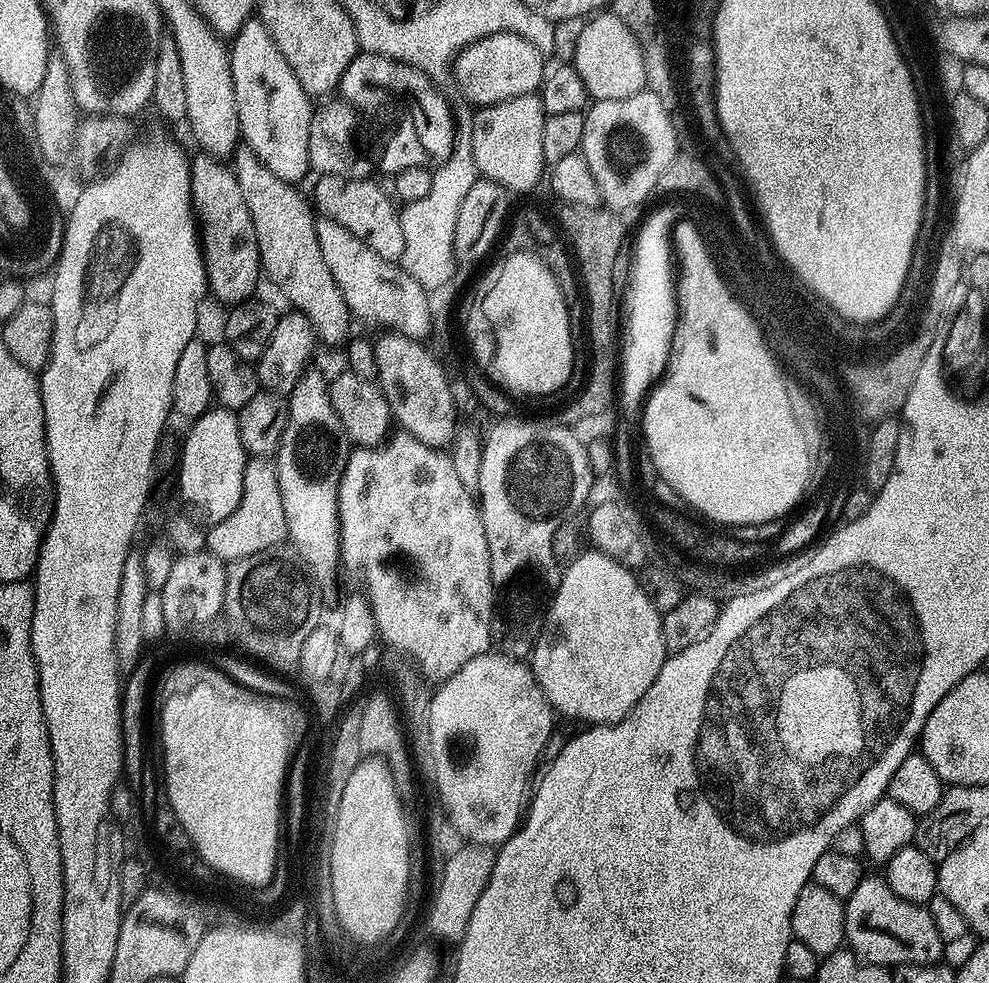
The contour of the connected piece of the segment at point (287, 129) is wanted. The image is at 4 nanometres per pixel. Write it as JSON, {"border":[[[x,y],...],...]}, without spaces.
{"border":[[[250,18],[230,40],[230,70],[234,74],[234,98],[238,102],[238,122],[243,143],[282,182],[299,185],[304,175],[309,175],[308,151],[310,150],[310,122],[314,111],[313,101],[298,82],[290,62],[282,58],[278,42],[266,30],[259,18]]]}

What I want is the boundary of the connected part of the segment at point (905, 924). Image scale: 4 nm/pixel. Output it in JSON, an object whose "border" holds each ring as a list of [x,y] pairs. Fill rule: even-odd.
{"border":[[[865,875],[862,882],[858,882],[854,894],[850,894],[844,901],[844,939],[847,947],[855,952],[860,959],[868,964],[883,964],[885,966],[899,966],[901,964],[922,964],[925,966],[939,965],[944,956],[946,942],[938,934],[938,926],[934,926],[934,918],[928,913],[927,907],[914,902],[906,902],[906,898],[898,898],[894,890],[884,881],[883,875]]]}

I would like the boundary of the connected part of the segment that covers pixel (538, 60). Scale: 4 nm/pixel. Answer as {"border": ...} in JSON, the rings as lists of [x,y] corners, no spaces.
{"border":[[[499,32],[498,34],[490,34],[486,38],[482,38],[473,44],[467,44],[458,55],[456,61],[452,64],[450,73],[451,79],[456,79],[456,88],[475,106],[483,106],[486,104],[497,104],[498,102],[506,102],[510,98],[518,98],[519,96],[533,95],[543,84],[546,75],[545,57],[540,55],[530,42],[526,42],[526,38],[522,38],[513,32]]]}

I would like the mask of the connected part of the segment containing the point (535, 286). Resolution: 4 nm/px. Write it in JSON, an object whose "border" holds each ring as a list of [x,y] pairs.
{"border":[[[517,251],[503,259],[504,265],[491,277],[496,288],[488,292],[488,304],[484,304],[488,316],[492,316],[492,324],[496,324],[496,336],[500,336],[500,356],[496,356],[496,364],[500,364],[500,372],[509,380],[513,393],[539,398],[559,392],[571,376],[574,357],[571,322],[562,290],[536,254]]]}

